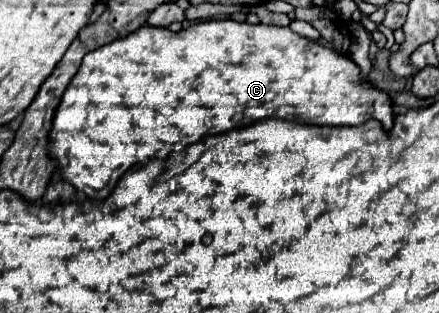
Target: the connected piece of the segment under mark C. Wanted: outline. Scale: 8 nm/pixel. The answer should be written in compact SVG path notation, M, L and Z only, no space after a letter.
M207 20L207 22L197 22L181 32L171 32L169 28L153 28L153 26L143 26L137 32L129 34L127 38L119 38L111 44L105 44L93 52L89 52L83 58L83 64L79 68L79 72L73 76L71 84L67 86L63 100L55 112L53 118L53 130L49 134L49 152L53 158L57 158L59 166L57 170L61 172L63 180L67 180L75 190L81 190L87 198L91 200L105 200L109 196L109 192L113 190L113 184L117 184L117 178L121 178L121 174L125 174L131 166L137 164L137 160L141 158L155 158L165 162L169 152L177 154L181 152L181 148L187 148L195 142L201 142L205 136L209 134L223 134L231 128L243 128L249 126L257 120L263 118L281 118L281 120L295 120L295 122L303 122L303 124L319 125L319 126L356 126L367 122L369 118L375 118L383 124L385 132L389 132L393 128L393 110L391 110L391 96L387 92L381 92L375 88L375 84L367 78L367 82L361 76L359 66L345 54L337 54L335 50L331 50L329 46L325 46L323 42L317 40L309 40L303 38L299 34L295 34L291 28L281 28L281 26L265 26L265 24L237 24L235 20Z

